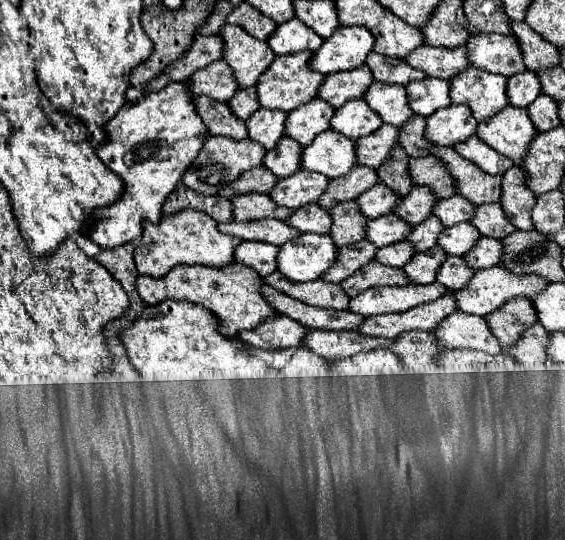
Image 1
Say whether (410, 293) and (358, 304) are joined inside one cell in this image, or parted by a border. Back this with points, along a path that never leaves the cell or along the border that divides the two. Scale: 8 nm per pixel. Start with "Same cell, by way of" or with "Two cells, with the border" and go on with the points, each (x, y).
Same cell, by way of (386, 303)

